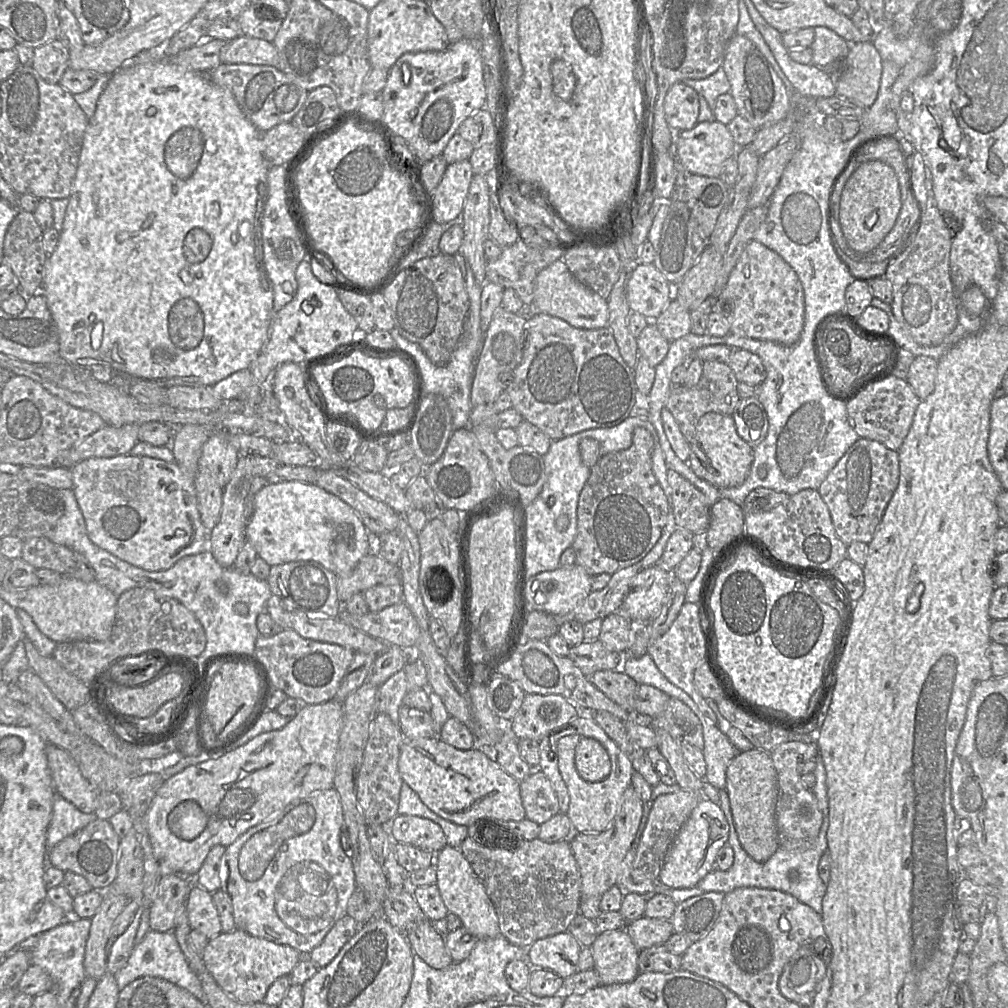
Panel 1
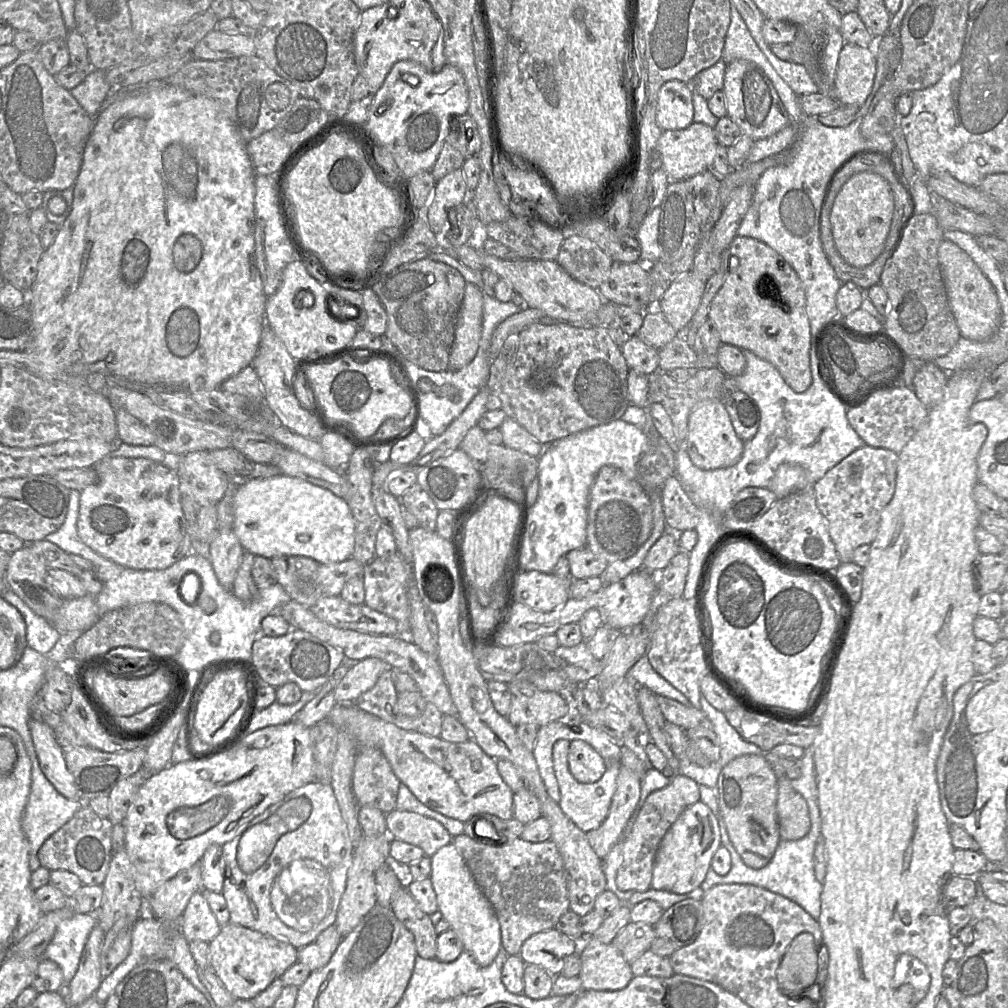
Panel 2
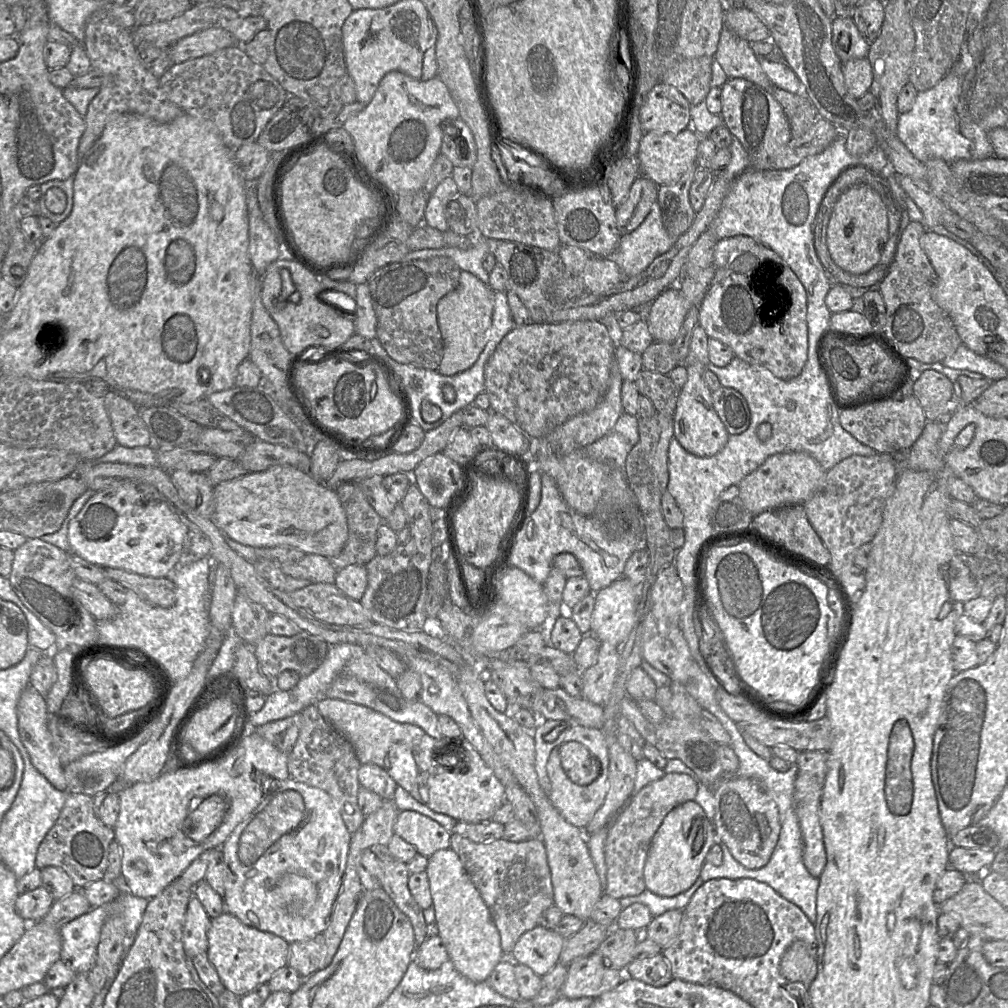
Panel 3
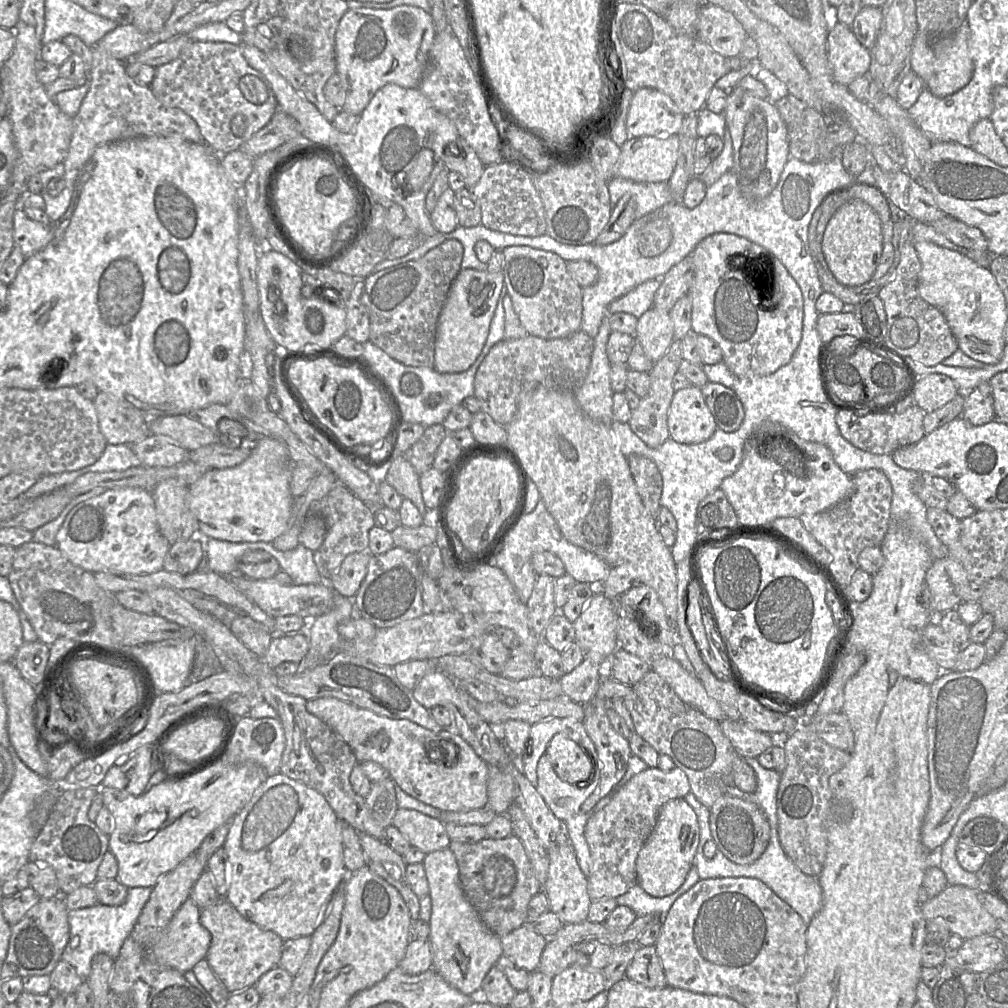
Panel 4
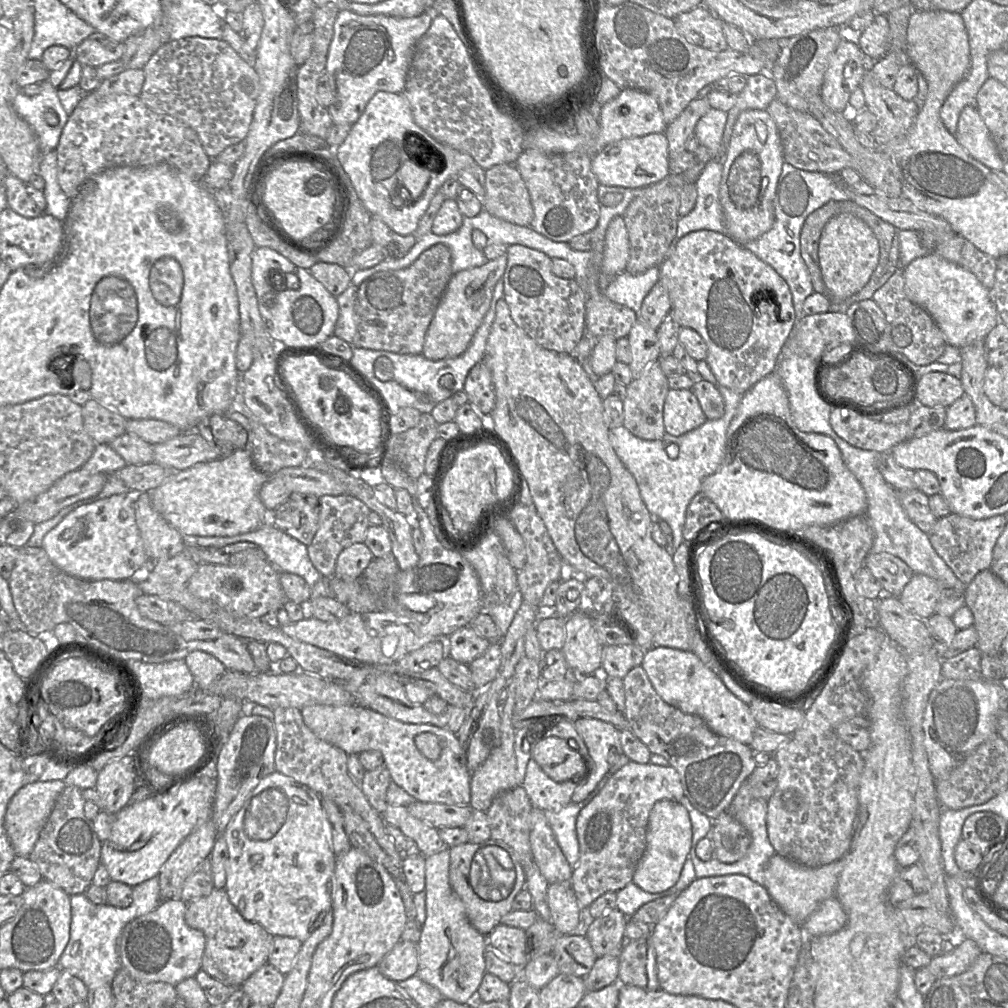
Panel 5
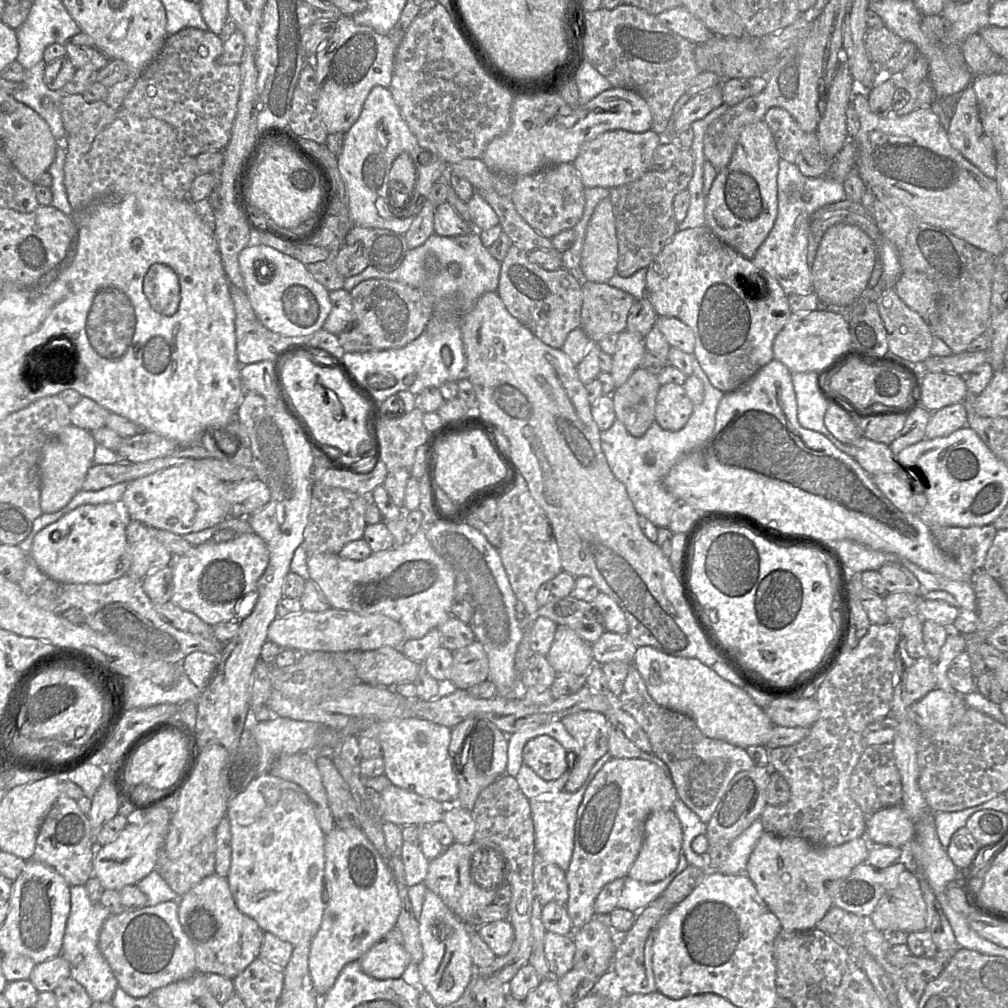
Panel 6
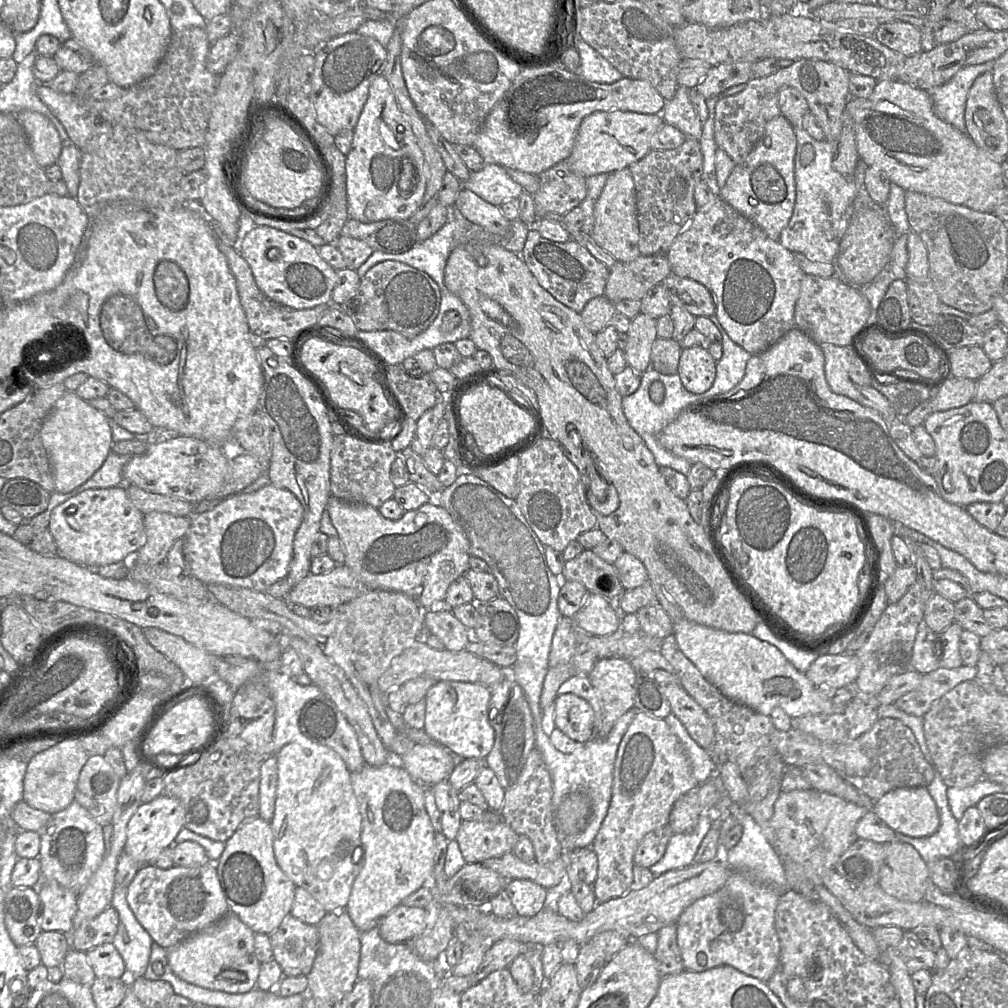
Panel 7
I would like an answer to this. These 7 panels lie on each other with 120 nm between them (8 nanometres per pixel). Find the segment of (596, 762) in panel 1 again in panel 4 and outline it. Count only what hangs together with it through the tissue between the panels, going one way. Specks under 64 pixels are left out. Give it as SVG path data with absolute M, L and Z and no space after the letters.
M555 735L549 742L545 755L549 758L558 778L568 784L585 787L594 779L591 757L575 742Z

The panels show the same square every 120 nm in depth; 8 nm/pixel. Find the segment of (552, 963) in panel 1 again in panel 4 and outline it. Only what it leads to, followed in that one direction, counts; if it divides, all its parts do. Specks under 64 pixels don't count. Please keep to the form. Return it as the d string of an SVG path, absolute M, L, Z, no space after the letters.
M521 926L500 938L503 954L518 967L528 971L537 971L547 938L529 927Z

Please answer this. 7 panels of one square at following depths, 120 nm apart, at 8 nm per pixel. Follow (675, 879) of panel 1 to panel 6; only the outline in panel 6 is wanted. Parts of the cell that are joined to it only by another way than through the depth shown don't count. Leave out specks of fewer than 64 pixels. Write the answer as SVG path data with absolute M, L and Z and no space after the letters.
M673 809L652 812L645 822L645 838L628 877L644 883L656 883L673 873L682 855L683 830Z

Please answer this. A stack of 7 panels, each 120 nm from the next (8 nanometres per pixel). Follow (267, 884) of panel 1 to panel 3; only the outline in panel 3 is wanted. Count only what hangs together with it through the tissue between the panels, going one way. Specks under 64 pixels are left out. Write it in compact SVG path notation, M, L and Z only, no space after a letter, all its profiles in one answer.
M291 777L281 783L276 783L274 790L269 790L264 795L259 805L234 828L220 848L224 859L224 895L222 898L226 908L225 911L235 916L243 924L263 932L270 932L281 937L288 944L310 940L318 934L322 934L329 924L339 894L347 864L351 834L336 803L327 792Z

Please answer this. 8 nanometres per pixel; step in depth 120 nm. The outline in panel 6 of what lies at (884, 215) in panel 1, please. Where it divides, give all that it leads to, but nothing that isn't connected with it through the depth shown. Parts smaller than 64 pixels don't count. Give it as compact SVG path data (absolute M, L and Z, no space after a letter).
M840 222L826 230L811 266L813 292L821 304L848 305L866 290L877 261L877 246L859 226Z

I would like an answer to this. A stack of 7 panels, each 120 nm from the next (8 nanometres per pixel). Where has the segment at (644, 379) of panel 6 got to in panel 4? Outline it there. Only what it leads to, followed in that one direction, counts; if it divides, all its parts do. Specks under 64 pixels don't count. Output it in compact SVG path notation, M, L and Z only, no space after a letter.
M674 339L665 354L654 364L649 372L650 388L645 397L642 397L636 409L633 409L628 422L631 430L650 448L660 447L669 439L667 417L669 407L675 393L672 387L673 376L678 371L682 358L681 340Z

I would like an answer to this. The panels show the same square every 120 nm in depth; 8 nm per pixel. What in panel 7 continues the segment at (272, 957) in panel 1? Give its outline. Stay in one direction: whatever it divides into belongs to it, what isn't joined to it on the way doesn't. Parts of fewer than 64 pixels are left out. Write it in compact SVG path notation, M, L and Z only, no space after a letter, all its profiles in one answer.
M208 861L203 865L194 867L182 867L174 865L167 869L160 869L149 864L142 865L127 886L126 899L137 921L151 936L153 944L157 944L168 949L168 965L170 966L172 972L180 979L202 988L228 993L246 993L257 988L257 979L260 973L261 963L258 961L255 955L255 933L237 916L229 913L229 907L220 885L216 870L216 864L214 862Z

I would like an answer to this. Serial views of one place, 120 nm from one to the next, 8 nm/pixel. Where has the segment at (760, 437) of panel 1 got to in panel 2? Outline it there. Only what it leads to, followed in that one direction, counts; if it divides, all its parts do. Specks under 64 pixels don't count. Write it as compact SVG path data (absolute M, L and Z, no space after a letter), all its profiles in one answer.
M738 390L727 393L723 404L737 436L744 442L752 439L760 426L760 411L757 403L749 395Z

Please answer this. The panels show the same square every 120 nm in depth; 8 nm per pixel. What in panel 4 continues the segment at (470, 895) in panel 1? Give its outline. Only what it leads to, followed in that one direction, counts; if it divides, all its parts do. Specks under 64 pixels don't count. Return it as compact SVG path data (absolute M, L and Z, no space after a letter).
M447 849L426 854L423 866L431 899L430 934L432 969L451 987L470 996L482 990L482 983L503 955L500 938L482 922L466 898L459 879L455 855Z

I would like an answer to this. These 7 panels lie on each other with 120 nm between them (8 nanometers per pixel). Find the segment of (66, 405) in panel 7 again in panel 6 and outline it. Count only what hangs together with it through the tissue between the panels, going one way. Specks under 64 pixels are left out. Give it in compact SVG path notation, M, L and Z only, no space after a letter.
M70 424L43 446L39 460L42 482L40 506L43 513L52 513L62 509L82 489L88 470L95 465L96 445L92 432Z

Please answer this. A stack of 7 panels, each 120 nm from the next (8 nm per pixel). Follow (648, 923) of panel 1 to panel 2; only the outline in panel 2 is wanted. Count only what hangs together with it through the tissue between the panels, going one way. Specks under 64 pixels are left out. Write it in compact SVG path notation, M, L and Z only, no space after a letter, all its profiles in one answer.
M629 922L612 940L624 960L631 964L650 949L656 938L653 925L642 922Z

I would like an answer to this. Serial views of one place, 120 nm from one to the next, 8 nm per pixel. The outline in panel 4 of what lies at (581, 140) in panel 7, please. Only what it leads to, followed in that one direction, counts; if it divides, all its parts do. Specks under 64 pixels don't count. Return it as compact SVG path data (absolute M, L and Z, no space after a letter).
M677 134L628 138L620 146L614 177L636 182L668 181L676 165L678 148Z

